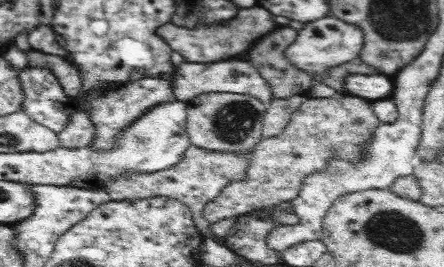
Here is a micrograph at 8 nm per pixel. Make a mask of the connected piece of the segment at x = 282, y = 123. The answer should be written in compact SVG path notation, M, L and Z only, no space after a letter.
M307 94L292 95L288 99L274 99L268 102L264 113L263 138L272 138L283 133L292 113L308 99Z

